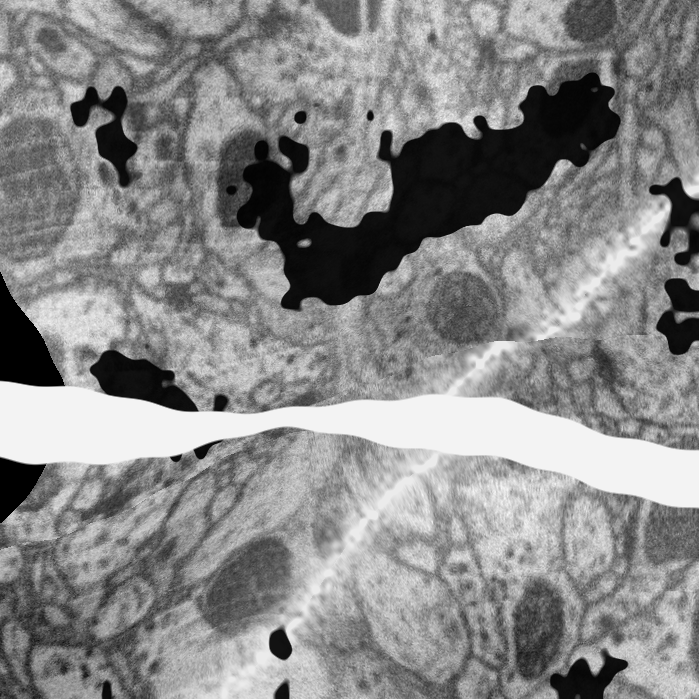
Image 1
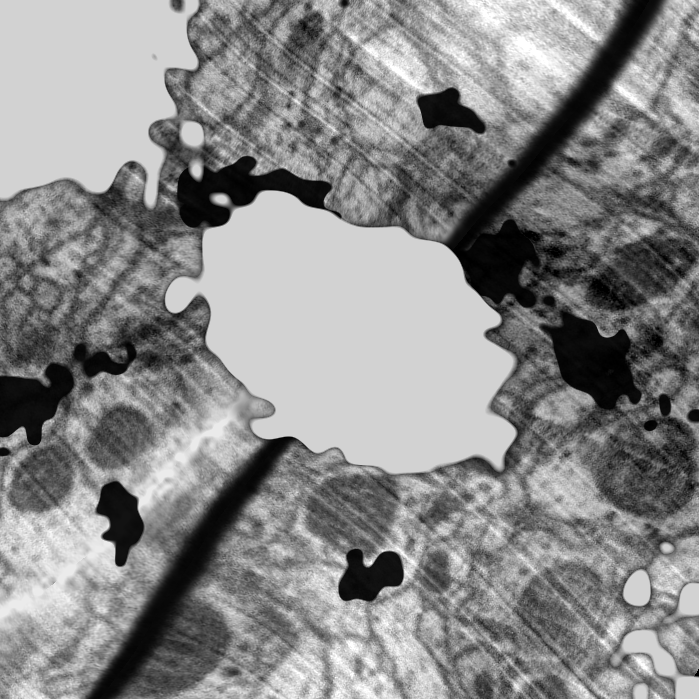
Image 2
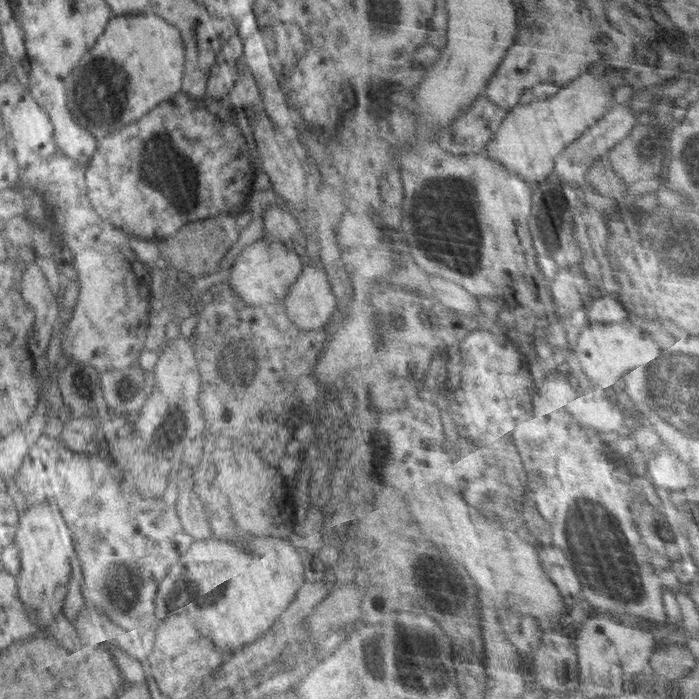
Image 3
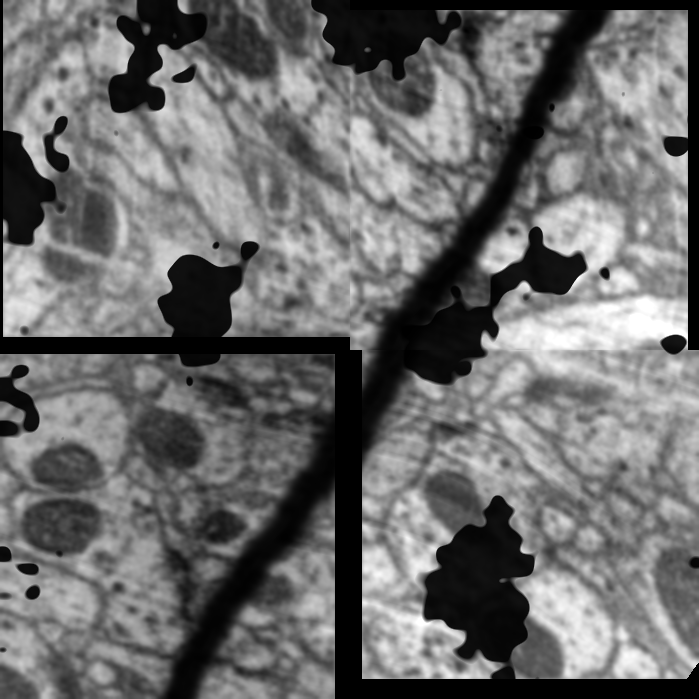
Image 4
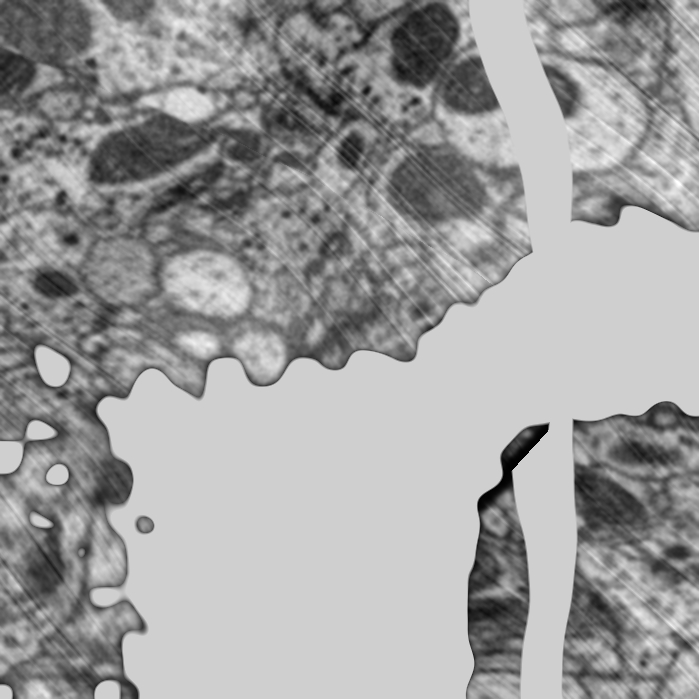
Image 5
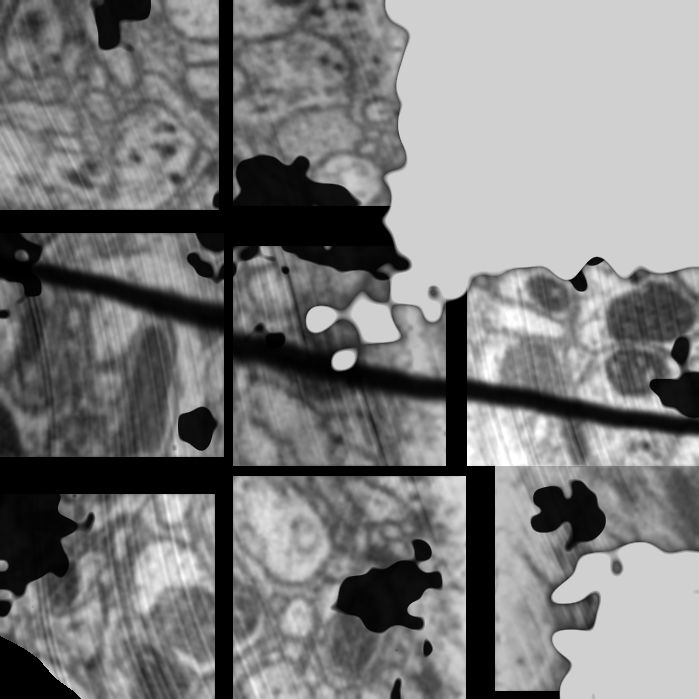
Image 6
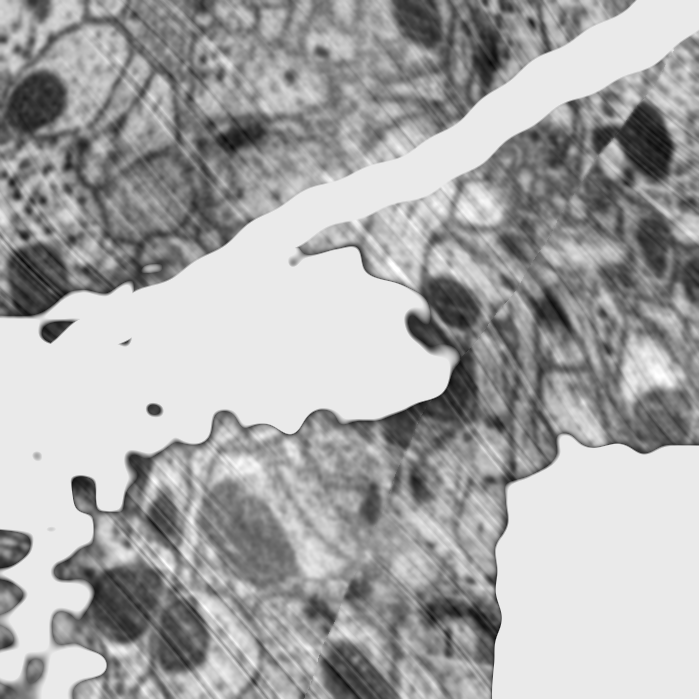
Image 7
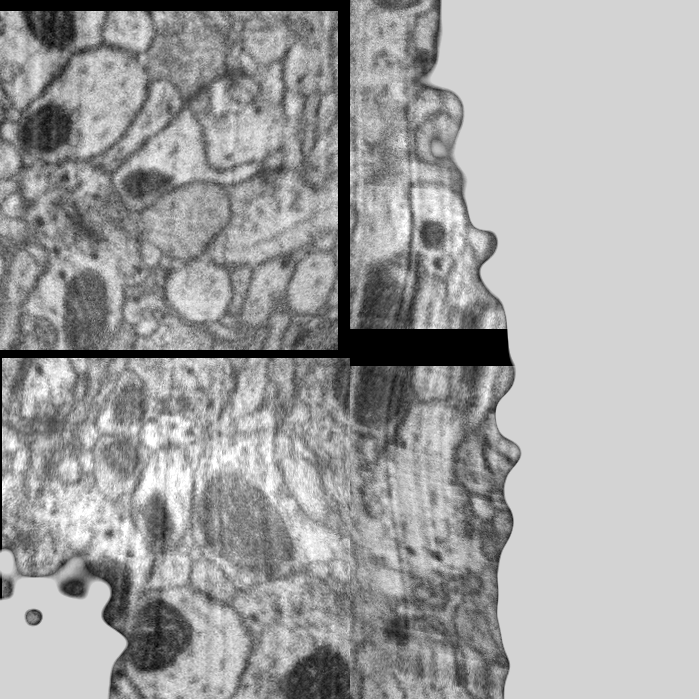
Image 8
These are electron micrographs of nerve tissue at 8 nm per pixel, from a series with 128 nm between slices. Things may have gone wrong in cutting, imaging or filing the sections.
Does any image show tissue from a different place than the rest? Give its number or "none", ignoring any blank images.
none

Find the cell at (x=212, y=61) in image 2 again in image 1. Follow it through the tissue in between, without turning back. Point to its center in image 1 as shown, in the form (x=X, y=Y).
(x=588, y=546)

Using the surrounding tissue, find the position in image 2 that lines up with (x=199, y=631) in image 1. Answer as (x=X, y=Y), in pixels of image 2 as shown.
(x=576, y=149)

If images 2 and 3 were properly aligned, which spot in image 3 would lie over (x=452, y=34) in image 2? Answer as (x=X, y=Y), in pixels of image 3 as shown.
(x=287, y=654)

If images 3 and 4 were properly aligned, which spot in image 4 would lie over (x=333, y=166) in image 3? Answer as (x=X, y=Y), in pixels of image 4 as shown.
(x=517, y=369)

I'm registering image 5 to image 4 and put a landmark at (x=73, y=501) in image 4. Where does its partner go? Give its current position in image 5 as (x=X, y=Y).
(x=438, y=73)

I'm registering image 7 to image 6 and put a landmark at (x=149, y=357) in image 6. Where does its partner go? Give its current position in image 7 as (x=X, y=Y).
(x=518, y=245)

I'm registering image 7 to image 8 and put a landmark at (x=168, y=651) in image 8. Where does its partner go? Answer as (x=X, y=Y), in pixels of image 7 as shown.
(x=182, y=658)

